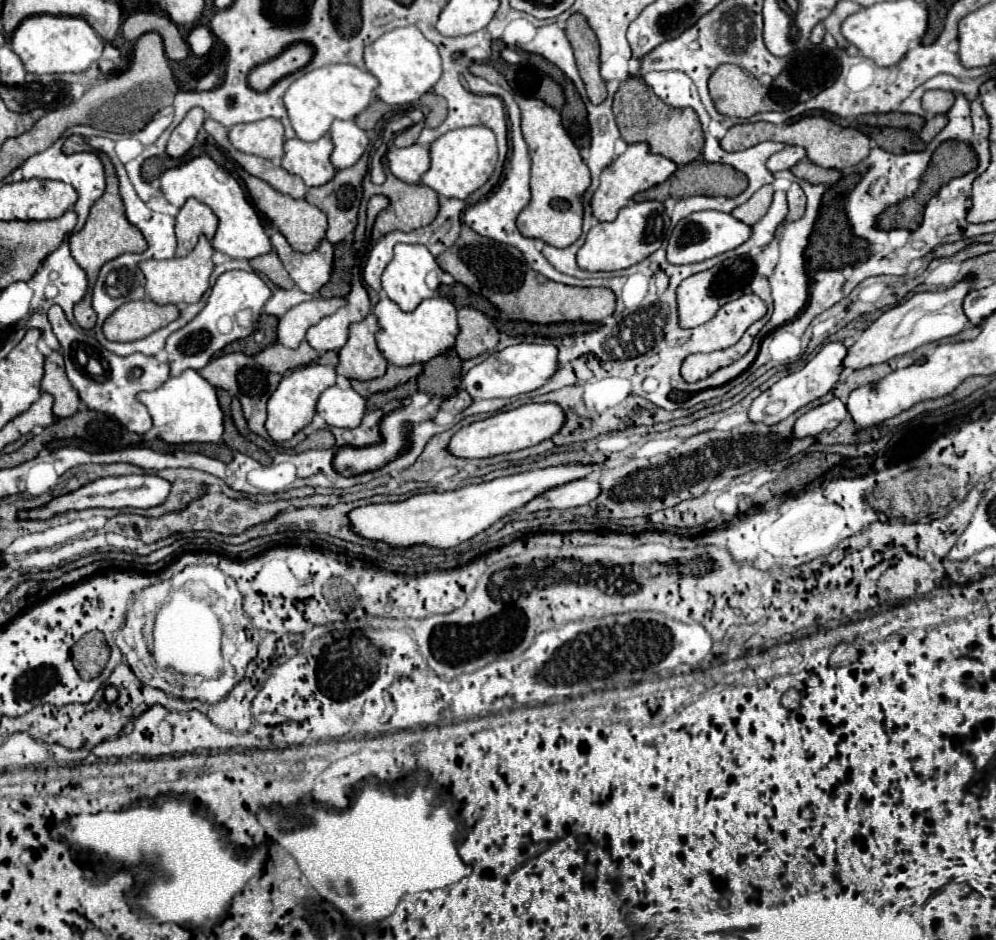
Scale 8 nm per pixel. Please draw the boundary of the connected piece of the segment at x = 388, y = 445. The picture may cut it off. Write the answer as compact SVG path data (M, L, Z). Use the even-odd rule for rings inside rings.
M397 411L381 419L381 435L383 441L369 447L341 447L333 459L333 467L339 473L351 469L351 475L375 471L401 455L409 443L409 427Z

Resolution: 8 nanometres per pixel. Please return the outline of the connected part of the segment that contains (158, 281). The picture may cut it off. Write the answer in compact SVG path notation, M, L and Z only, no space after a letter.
M201 237L199 243L195 245L195 249L187 255L187 257L173 257L167 261L141 261L139 269L143 271L147 283L145 283L145 291L147 295L157 303L157 305L169 305L169 303L197 303L205 291L209 289L209 277L215 269L213 263L213 245L207 241L207 237Z

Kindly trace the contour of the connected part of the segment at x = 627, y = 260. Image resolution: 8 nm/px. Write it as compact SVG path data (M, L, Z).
M643 201L631 203L623 207L615 221L611 223L597 223L587 233L583 247L577 253L577 263L581 269L587 271L617 271L641 263L645 257L655 253L663 241L671 235L671 221L665 213L663 203L659 201Z

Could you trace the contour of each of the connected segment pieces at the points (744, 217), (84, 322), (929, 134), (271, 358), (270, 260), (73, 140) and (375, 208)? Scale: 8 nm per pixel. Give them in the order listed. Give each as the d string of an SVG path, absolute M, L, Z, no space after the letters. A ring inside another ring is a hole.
M773 185L761 187L749 201L745 201L741 207L733 209L731 215L737 217L739 221L747 223L747 225L755 225L765 215L765 211L769 209L769 205L773 201L773 191L775 191Z
M87 295L81 303L77 303L77 307L75 307L75 321L77 321L79 327L85 329L85 331L89 331L89 329L95 327L95 323L97 323L97 313L95 313L93 307L91 307L91 297L89 297L89 295Z
M931 115L931 117L927 117L927 123L925 123L923 131L921 131L921 139L925 143L929 143L947 125L947 121L949 121L947 115Z
M303 341L299 345L299 349L289 349L289 347L283 347L281 343L275 343L267 349L263 349L259 355L255 355L255 359L267 371L287 373L291 369L315 363L319 359L319 353L307 341Z
M273 251L273 253L267 253L267 255L261 255L261 257L255 257L249 261L251 267L259 273L265 273L273 283L277 283L279 287L285 287L285 289L293 289L295 283L293 279L289 277L289 273L285 271L279 255Z
M71 135L67 137L67 141L63 143L63 151L65 153L73 153L73 151L89 151L91 145L81 137L81 135Z
M377 195L377 197L373 197L371 201L369 201L369 209L367 209L367 217L369 217L369 227L373 227L373 223L375 223L375 219L377 219L377 215L385 209L389 205L389 199L385 199L383 195Z

